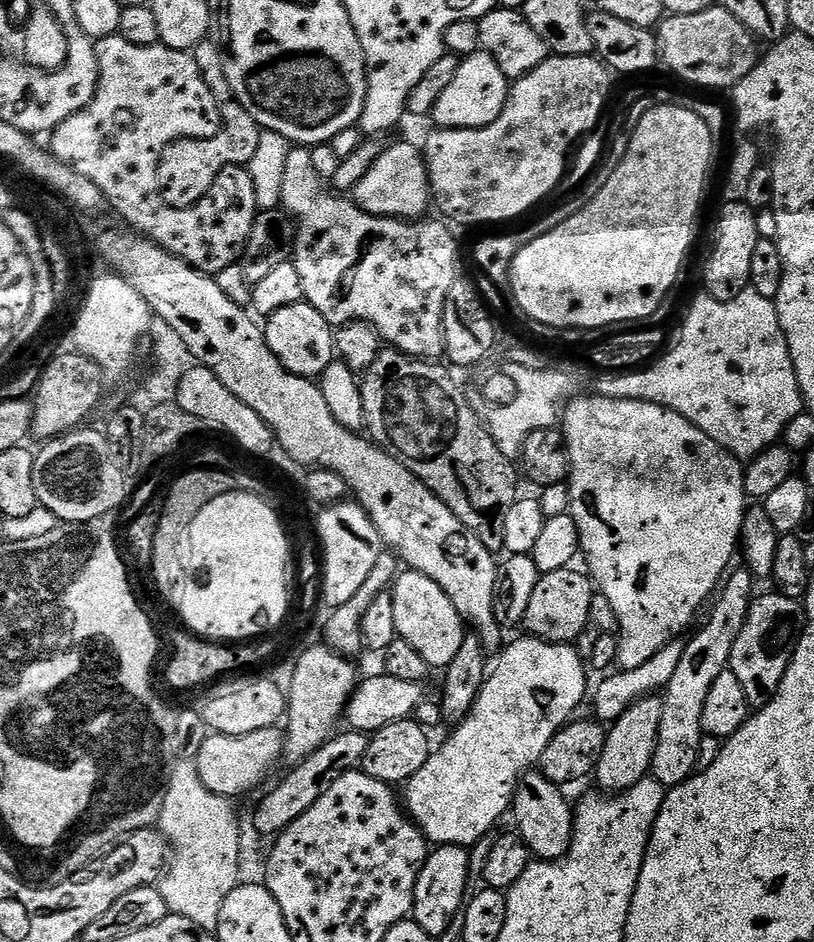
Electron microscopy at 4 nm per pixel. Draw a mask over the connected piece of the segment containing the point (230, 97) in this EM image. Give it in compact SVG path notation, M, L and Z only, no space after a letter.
M206 38L196 45L194 55L198 70L204 75L206 86L216 99L220 111L220 132L208 140L175 140L160 156L158 166L158 190L160 197L172 208L193 208L214 186L218 174L230 166L247 166L258 151L260 123L236 101L234 90L224 73L224 57L217 41Z

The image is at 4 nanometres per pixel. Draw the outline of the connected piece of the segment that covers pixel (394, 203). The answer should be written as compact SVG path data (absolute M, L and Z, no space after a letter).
M396 144L393 148L385 147L354 189L355 202L364 212L368 212L371 216L391 216L402 220L415 220L423 217L427 213L424 211L427 210L428 204L430 208L433 196L432 186L428 182L428 166L424 163L423 151L412 144Z

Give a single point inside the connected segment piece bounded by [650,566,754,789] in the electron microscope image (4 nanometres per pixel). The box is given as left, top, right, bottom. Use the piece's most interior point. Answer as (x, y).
(709, 653)

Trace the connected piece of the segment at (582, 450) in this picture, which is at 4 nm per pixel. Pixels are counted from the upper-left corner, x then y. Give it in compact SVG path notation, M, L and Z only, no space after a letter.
M591 395L585 400L573 399L562 416L564 446L568 450L570 465L570 475L567 479L572 495L570 515L578 526L580 550L583 559L588 559L587 571L599 595L607 600L617 616L620 649L616 659L619 667L629 672L638 666L646 666L646 662L650 662L654 654L658 654L671 640L684 634L680 632L686 631L691 626L696 611L704 603L705 605L709 603L710 597L717 591L718 585L725 579L729 569L733 567L732 559L735 556L737 559L738 549L741 547L740 531L744 525L744 514L750 507L750 497L744 490L744 464L722 446L718 446L718 442L711 440L702 430L698 430L698 426L682 418L682 414L641 400L615 400L609 396Z

